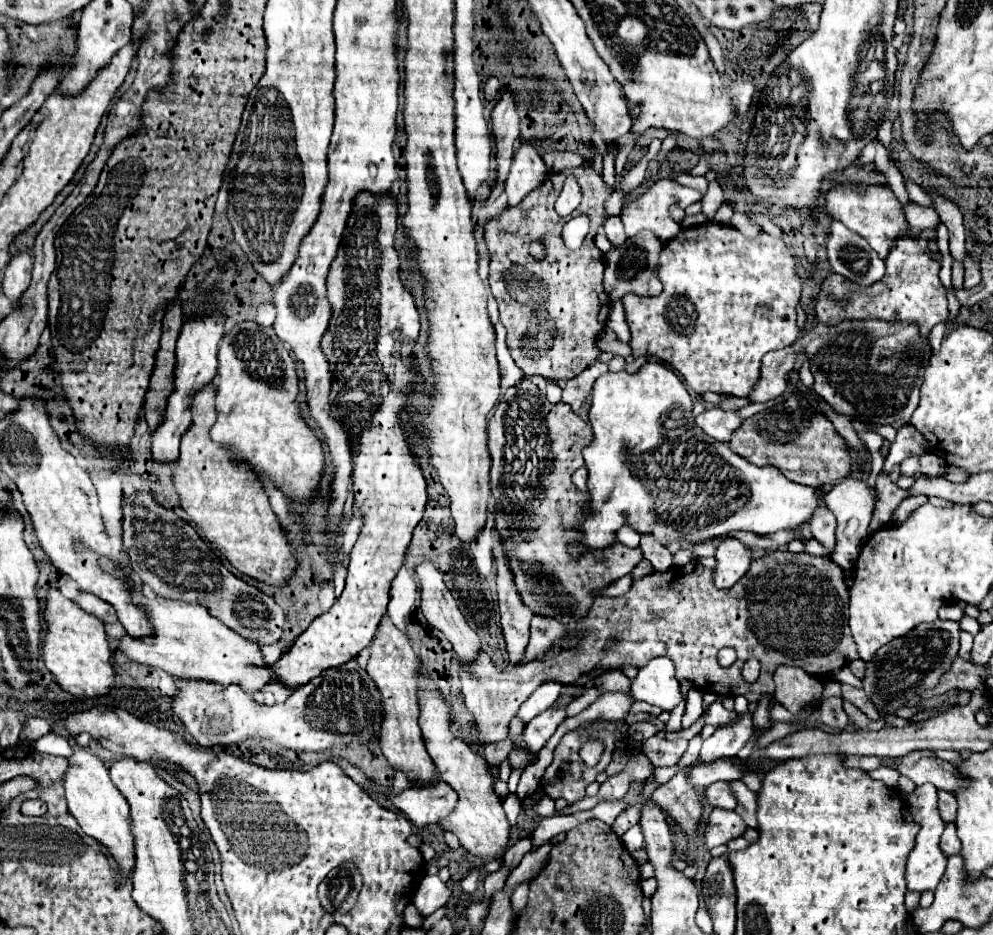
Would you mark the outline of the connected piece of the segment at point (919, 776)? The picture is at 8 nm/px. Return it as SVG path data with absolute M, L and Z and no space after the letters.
M914 750L902 758L896 758L894 762L884 762L884 766L898 770L902 776L908 776L916 786L930 782L938 790L952 792L956 786L966 784L966 780L954 772L954 764L936 758L932 750Z

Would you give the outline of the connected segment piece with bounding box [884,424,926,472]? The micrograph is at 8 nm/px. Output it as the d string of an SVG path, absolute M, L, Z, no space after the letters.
M906 424L898 430L894 444L890 446L892 452L888 452L886 462L884 462L884 470L890 472L894 466L898 466L906 456L922 456L926 450L926 442L922 440L922 436L916 432L914 426Z

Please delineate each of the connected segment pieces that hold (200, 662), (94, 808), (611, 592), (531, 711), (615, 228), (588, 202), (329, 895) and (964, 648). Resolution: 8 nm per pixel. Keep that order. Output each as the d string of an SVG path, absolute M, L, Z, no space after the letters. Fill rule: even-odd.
M134 584L132 586L134 600L142 604L146 614L150 616L156 634L148 638L138 638L132 640L130 636L124 636L118 644L118 648L132 658L134 662L160 668L174 678L182 680L206 680L214 684L222 684L224 688L230 684L242 686L246 692L262 690L266 684L274 680L268 664L262 658L262 650L256 642L250 642L242 636L238 636L234 630L226 628L206 612L200 604L188 604L178 600L158 600L148 590L148 596L144 594L144 584Z
M76 750L70 758L68 772L64 776L64 788L66 788L66 800L70 814L78 820L80 828L104 844L108 852L114 856L114 860L120 864L120 878L122 882L130 876L136 864L134 856L134 834L130 828L130 808L126 804L126 798L114 788L106 766L88 750Z
M626 574L620 578L620 580L616 580L614 584L610 584L608 588L604 588L600 594L604 597L616 597L624 594L628 588L631 588L632 585L632 574Z
M546 680L546 684L542 684L518 710L518 718L528 724L528 720L532 720L534 716L538 716L540 712L548 710L556 698L560 696L560 682L554 682L554 680ZM554 684L554 686L552 686Z
M618 216L610 218L606 222L606 234L608 234L608 240L612 242L612 246L622 246L628 240L628 236L624 232L624 226L622 226L622 222L620 222Z
M570 168L560 174L548 174L546 182L530 192L520 206L504 210L496 220L486 224L484 240L490 250L490 288L500 308L500 320L508 330L508 350L514 352L512 358L522 364L522 372L530 374L530 368L534 368L534 356L526 356L526 348L522 348L526 336L530 336L530 344L546 336L546 368L542 368L542 356L538 356L538 376L550 382L564 382L578 376L588 366L596 364L602 352L598 348L598 338L608 320L610 300L602 286L604 254L596 248L594 234L604 220L604 200L610 192L602 176L592 168ZM568 176L574 176L582 188L580 212L574 210L570 218L578 214L590 218L590 234L578 250L568 250L564 246L562 226L570 218L560 218L554 210L554 200L560 196ZM534 240L546 242L548 256L544 260L534 260L530 256L528 248Z
M354 864L330 870L318 888L318 898L328 912L346 912L356 904L362 888L362 876Z
M960 630L960 652L958 656L964 660L970 660L970 650L973 646L973 636L964 630Z

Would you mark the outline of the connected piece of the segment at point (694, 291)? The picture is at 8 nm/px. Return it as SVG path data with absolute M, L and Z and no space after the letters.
M706 222L700 226L694 226L694 240L670 240L664 244L662 252L660 252L660 260L656 264L656 276L660 278L660 282L664 284L664 292L656 298L644 298L644 296L636 296L636 294L626 294L622 298L624 302L624 310L626 310L626 320L632 332L632 356L654 356L666 364L670 364L678 374L682 374L686 386L690 386L694 392L716 392L716 394L724 394L724 396L736 396L736 398L746 398L752 388L756 386L758 378L760 378L760 364L762 364L762 356L770 350L780 350L786 348L790 344L794 344L798 340L798 326L796 326L796 302L800 300L800 292L802 292L802 282L796 276L794 270L794 258L790 256L786 244L780 238L762 234L756 238L746 238L742 236L736 228L726 226L726 238L714 236L714 226L716 222Z

